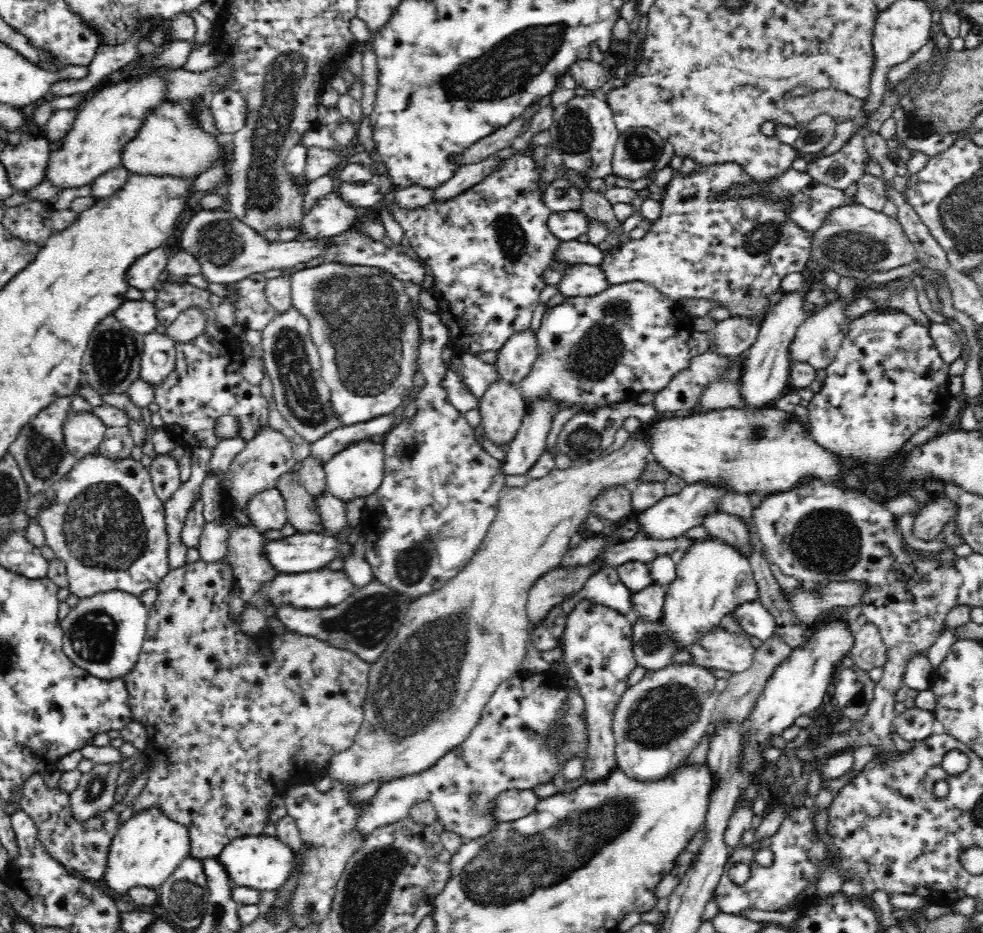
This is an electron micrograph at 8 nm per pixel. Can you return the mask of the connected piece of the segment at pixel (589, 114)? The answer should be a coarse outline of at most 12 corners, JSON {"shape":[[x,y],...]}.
{"shape":[[607,101],[553,112],[549,148],[586,179],[614,174],[620,132]]}

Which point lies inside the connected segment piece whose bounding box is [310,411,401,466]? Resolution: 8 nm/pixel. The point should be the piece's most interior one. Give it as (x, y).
(322, 450)

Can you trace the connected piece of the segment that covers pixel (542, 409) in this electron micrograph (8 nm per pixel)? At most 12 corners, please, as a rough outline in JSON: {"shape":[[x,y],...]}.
{"shape":[[548,401],[525,413],[506,447],[505,477],[543,456],[554,418]]}

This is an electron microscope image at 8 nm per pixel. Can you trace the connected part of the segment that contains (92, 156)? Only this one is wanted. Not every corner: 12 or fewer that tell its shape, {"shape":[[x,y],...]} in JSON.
{"shape":[[160,77],[115,81],[50,145],[62,192],[122,166],[122,146],[165,101]]}

